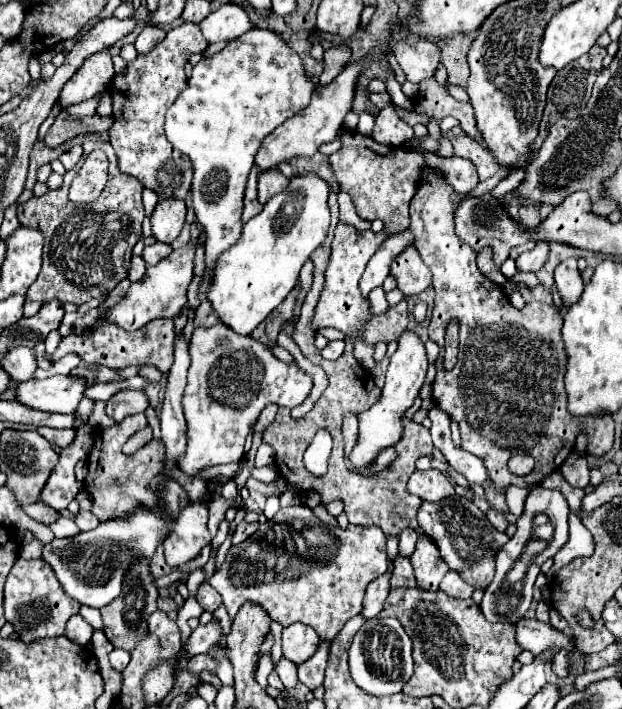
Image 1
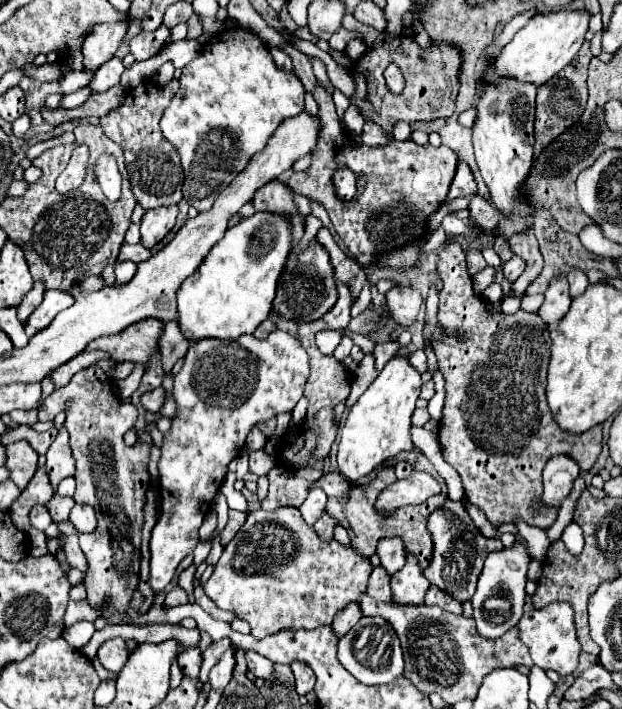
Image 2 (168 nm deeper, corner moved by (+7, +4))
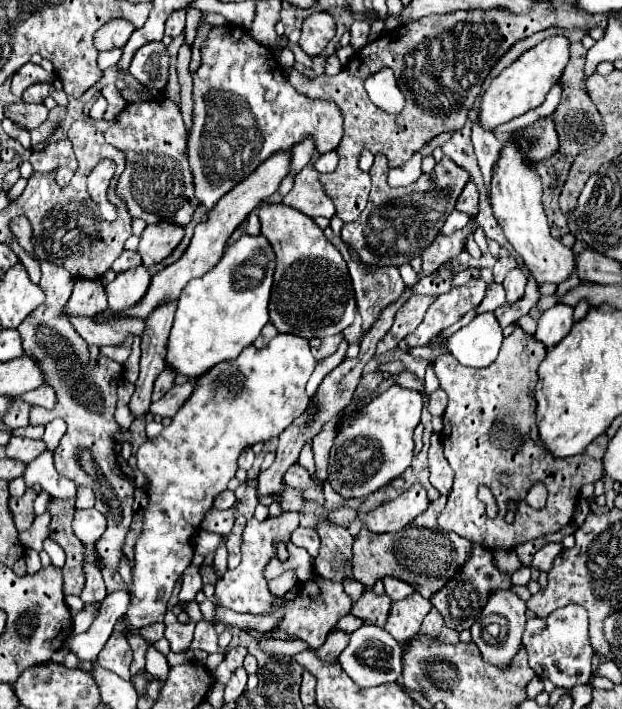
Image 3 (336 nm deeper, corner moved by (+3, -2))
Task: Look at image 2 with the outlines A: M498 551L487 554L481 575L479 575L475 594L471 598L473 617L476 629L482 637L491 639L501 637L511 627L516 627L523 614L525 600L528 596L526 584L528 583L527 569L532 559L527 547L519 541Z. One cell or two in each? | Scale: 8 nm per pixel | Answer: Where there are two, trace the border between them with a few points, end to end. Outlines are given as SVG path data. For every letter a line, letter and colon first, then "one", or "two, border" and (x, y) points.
A: one

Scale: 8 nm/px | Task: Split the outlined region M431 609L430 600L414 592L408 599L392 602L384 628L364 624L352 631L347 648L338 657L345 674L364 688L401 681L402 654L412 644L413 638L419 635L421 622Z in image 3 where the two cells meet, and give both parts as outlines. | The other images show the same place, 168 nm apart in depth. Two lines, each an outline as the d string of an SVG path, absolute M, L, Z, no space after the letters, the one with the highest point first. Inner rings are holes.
M414 592L408 599L392 602L384 629L405 652L419 635L421 622L431 609L430 600Z
M364 624L350 633L349 643L339 655L338 663L341 664L345 674L360 687L376 687L401 681L403 653L402 648L384 628Z

